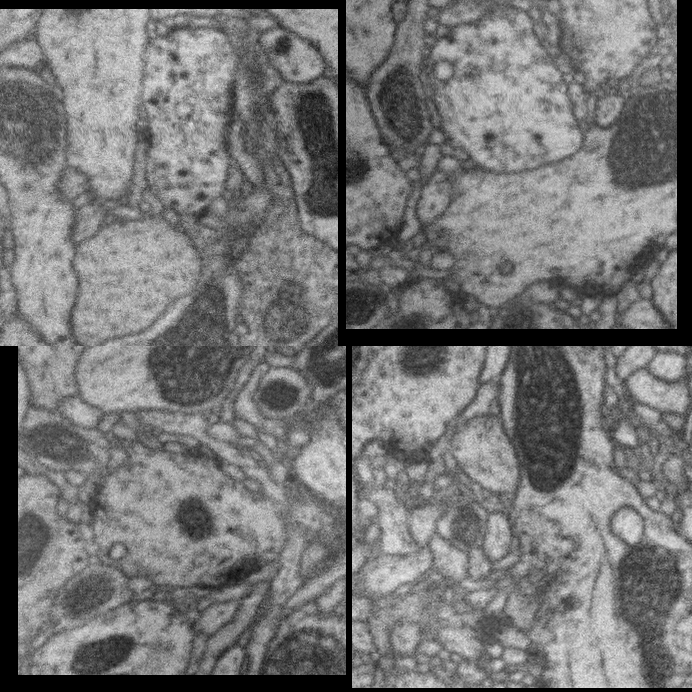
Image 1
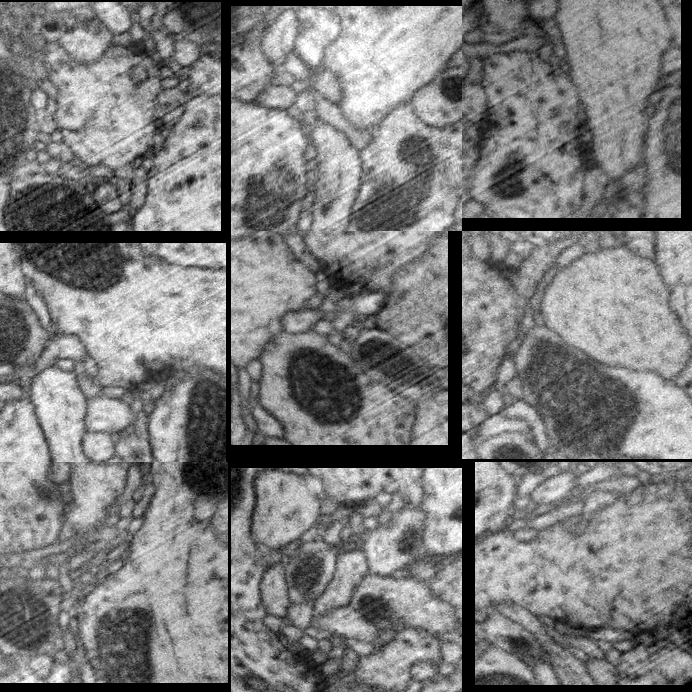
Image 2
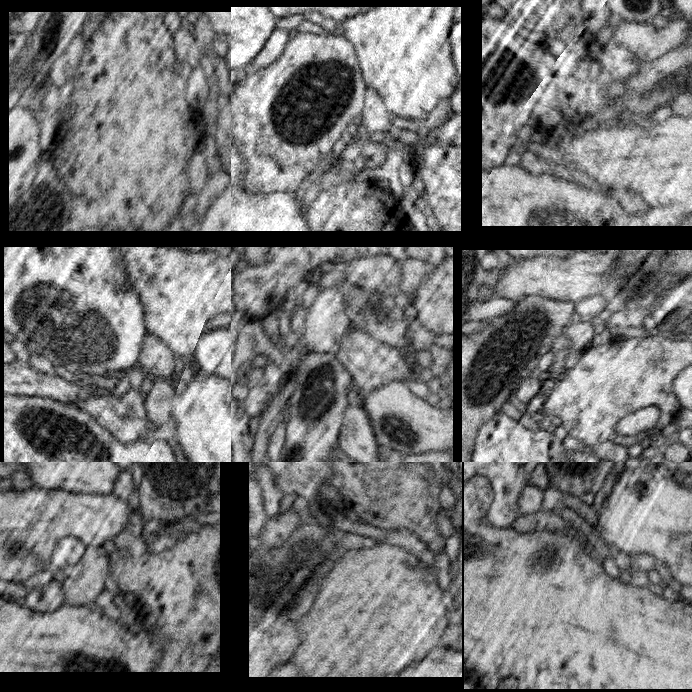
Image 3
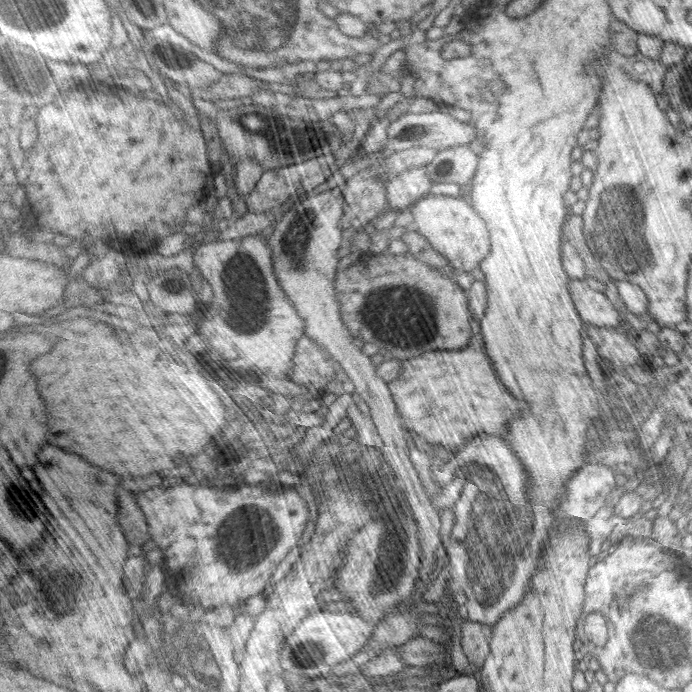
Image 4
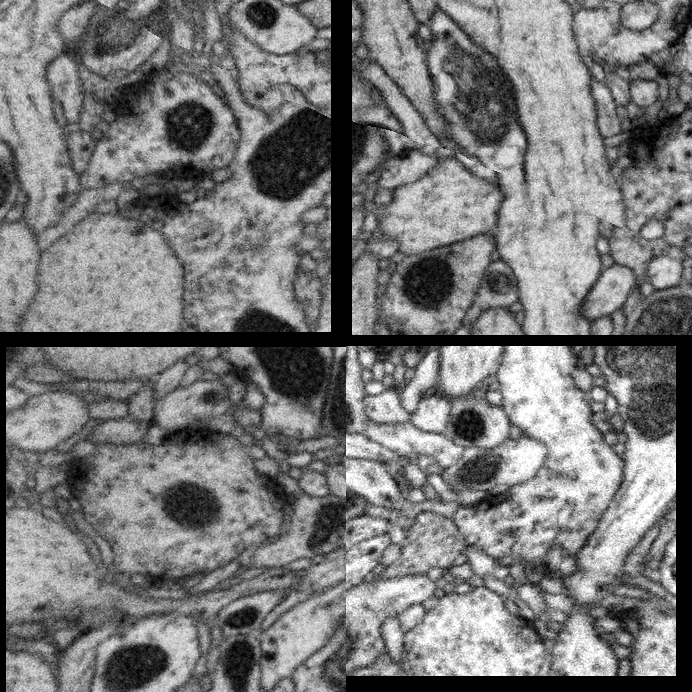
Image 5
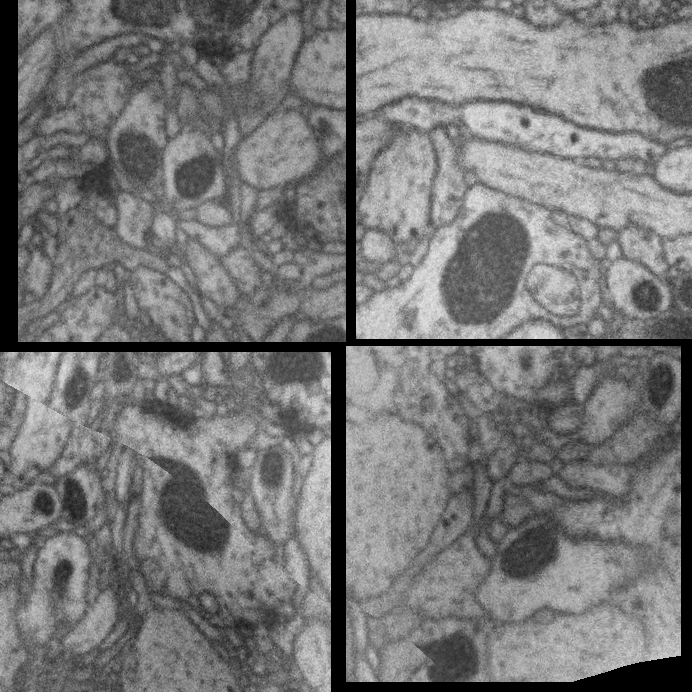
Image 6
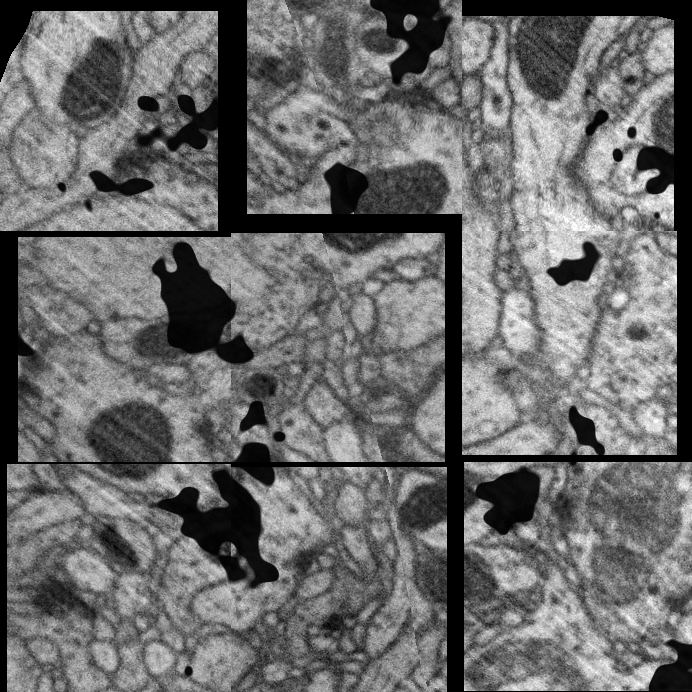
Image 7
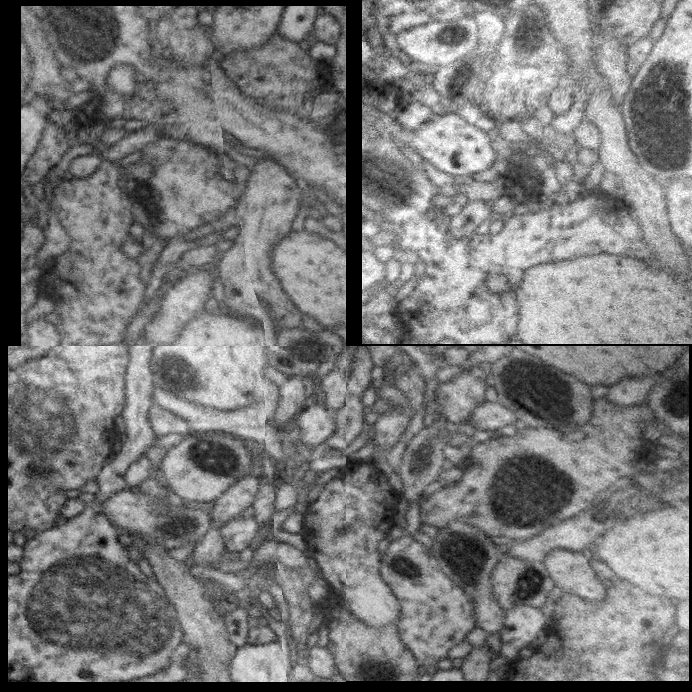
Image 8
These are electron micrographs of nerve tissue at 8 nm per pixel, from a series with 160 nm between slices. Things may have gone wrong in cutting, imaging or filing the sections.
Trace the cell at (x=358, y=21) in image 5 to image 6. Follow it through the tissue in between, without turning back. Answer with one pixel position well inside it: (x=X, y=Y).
(x=635, y=243)

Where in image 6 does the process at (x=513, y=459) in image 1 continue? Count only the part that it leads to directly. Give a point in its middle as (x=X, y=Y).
(x=283, y=151)

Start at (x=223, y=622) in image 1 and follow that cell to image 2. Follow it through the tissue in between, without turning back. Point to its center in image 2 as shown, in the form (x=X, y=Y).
(x=606, y=678)

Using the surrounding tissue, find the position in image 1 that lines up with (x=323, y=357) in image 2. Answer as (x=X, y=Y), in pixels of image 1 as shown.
(x=401, y=303)

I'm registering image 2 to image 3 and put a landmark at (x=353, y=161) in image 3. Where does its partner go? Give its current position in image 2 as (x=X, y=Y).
(x=372, y=335)

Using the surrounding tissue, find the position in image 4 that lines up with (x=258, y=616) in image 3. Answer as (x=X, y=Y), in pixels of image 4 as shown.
(x=89, y=305)

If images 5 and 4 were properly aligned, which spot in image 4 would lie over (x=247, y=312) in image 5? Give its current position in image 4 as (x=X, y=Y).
(x=241, y=348)

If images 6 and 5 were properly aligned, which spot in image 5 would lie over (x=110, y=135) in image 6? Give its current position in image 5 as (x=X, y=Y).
(x=530, y=485)

